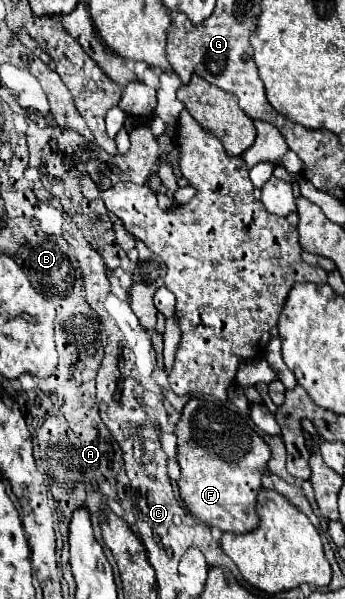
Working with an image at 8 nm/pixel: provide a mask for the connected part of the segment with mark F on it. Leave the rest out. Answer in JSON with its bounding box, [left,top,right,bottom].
[175,398,271,534]

